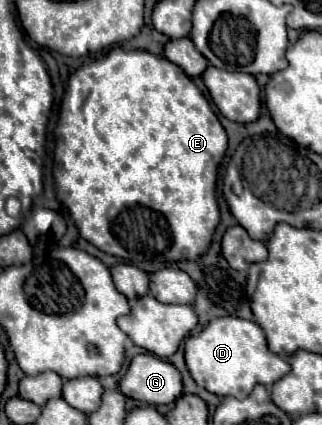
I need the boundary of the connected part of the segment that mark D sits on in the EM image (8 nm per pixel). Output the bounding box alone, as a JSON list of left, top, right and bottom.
[185,316,291,400]

